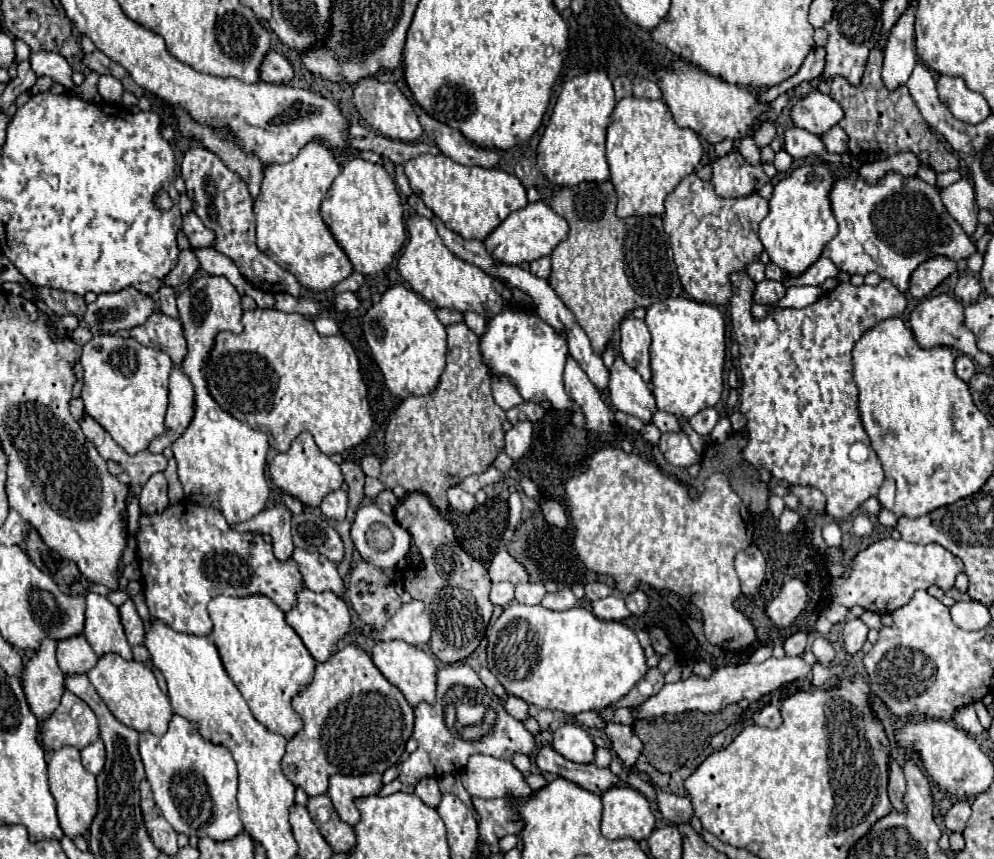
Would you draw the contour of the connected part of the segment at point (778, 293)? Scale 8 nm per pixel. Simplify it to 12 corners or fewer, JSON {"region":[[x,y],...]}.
{"region":[[762,280],[754,288],[756,304],[774,304],[784,296],[784,284]]}

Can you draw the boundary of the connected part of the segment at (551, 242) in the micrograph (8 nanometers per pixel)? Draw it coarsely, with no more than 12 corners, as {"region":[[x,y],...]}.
{"region":[[548,204],[512,212],[486,240],[496,262],[550,256],[568,222]]}

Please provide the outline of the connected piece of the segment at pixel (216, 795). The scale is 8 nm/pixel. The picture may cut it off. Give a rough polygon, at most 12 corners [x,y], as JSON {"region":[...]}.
{"region":[[174,714],[140,734],[154,802],[178,834],[242,832],[228,748]]}

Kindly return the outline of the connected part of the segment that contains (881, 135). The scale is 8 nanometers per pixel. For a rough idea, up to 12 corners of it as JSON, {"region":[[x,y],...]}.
{"region":[[884,52],[862,82],[832,80],[858,162],[912,152],[936,174],[960,160],[924,122],[906,86],[882,82]]}

